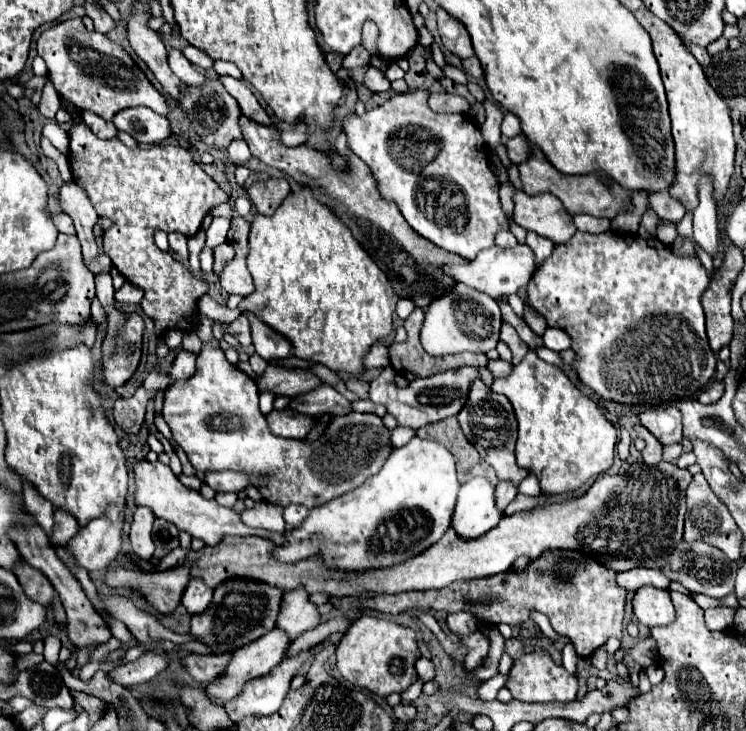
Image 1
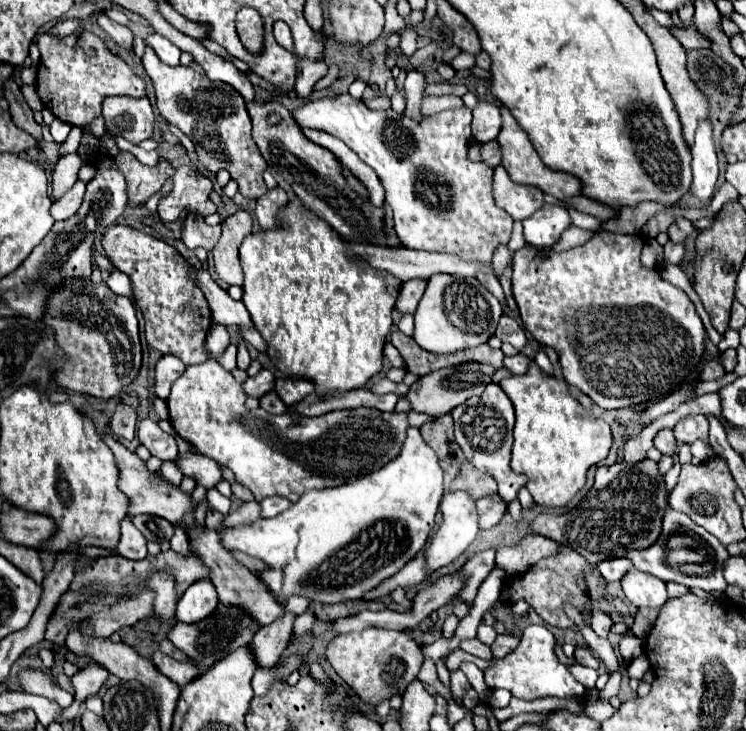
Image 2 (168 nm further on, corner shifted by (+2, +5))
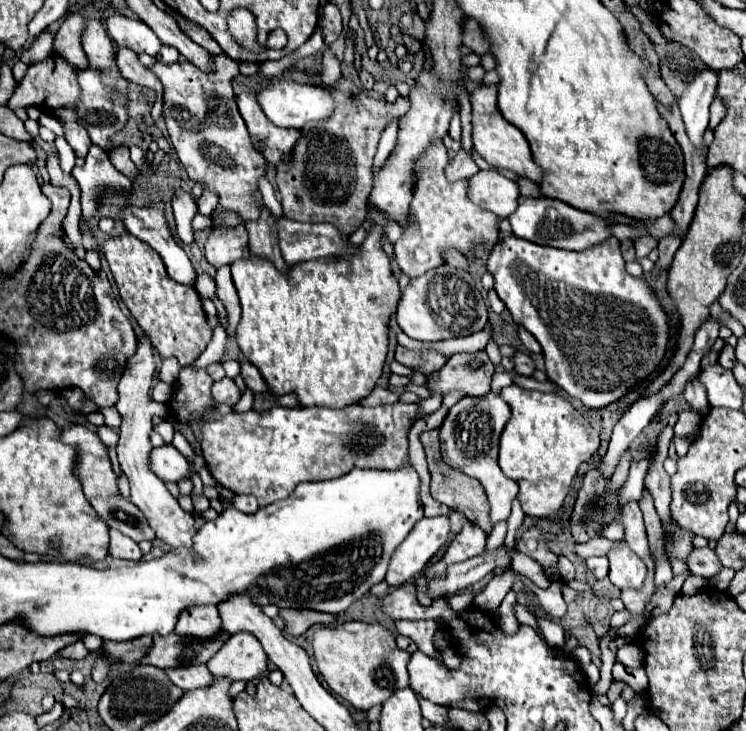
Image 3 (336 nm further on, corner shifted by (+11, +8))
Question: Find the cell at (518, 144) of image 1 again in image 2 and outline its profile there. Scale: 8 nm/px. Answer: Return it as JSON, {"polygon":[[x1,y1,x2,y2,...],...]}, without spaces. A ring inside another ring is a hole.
{"polygon":[[489,141,481,147,481,157,487,165,491,167,497,167,499,161,501,161,501,145,497,141]]}

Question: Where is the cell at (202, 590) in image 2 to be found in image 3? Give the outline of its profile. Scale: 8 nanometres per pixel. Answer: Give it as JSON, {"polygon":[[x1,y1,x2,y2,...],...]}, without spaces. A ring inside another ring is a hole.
{"polygon":[[192,606,184,610,176,624,176,634,198,640,212,640,220,636,222,622,216,606]]}

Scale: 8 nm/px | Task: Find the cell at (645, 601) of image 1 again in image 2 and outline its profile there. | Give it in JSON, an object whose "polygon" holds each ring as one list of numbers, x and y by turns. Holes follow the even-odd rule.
{"polygon":[[631,569,623,579,623,593,637,609,661,609,667,601,665,583,657,577,649,577,637,569]]}

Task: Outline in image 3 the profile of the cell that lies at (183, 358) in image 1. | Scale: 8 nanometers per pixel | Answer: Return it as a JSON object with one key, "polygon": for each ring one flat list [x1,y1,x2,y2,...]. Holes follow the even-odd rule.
{"polygon":[[166,358,162,362,162,368,160,368,160,380,166,382,166,384,174,384,178,380,178,372,180,372,180,364,176,358]]}

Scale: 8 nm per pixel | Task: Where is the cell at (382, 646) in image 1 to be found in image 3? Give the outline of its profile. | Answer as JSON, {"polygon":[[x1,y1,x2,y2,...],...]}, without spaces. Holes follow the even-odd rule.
{"polygon":[[344,622,338,626,322,626,312,638,314,660,330,690,350,702,356,710,368,710,382,704,394,690,408,686,406,664,410,654,400,650,394,636,380,624]]}

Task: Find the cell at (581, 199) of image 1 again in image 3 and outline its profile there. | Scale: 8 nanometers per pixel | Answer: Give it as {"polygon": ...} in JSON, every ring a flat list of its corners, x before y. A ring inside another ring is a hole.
{"polygon":[[494,84,490,86,478,86,472,94,470,94,470,104,472,104,472,142,474,142,474,150,492,166,498,168,506,168,518,176,530,178,532,182,540,182,542,178,542,170,538,170,538,166,532,160,530,154,530,146,524,138,524,134,510,124,498,110,498,102,496,102,496,94,498,88]]}

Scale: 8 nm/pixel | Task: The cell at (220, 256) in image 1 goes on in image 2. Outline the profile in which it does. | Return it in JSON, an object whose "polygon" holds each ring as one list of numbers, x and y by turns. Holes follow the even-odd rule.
{"polygon":[[193,215,185,217,183,243,187,245,187,249,205,247,207,251,213,251,219,237,221,237,221,227,205,225,203,217,195,217,195,219,193,219]]}

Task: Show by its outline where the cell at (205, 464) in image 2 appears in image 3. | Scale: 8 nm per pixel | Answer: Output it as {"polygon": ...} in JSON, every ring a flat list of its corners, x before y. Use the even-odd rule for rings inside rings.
{"polygon":[[164,444,150,452,150,470,162,482,178,482,188,474,190,462,172,444]]}

